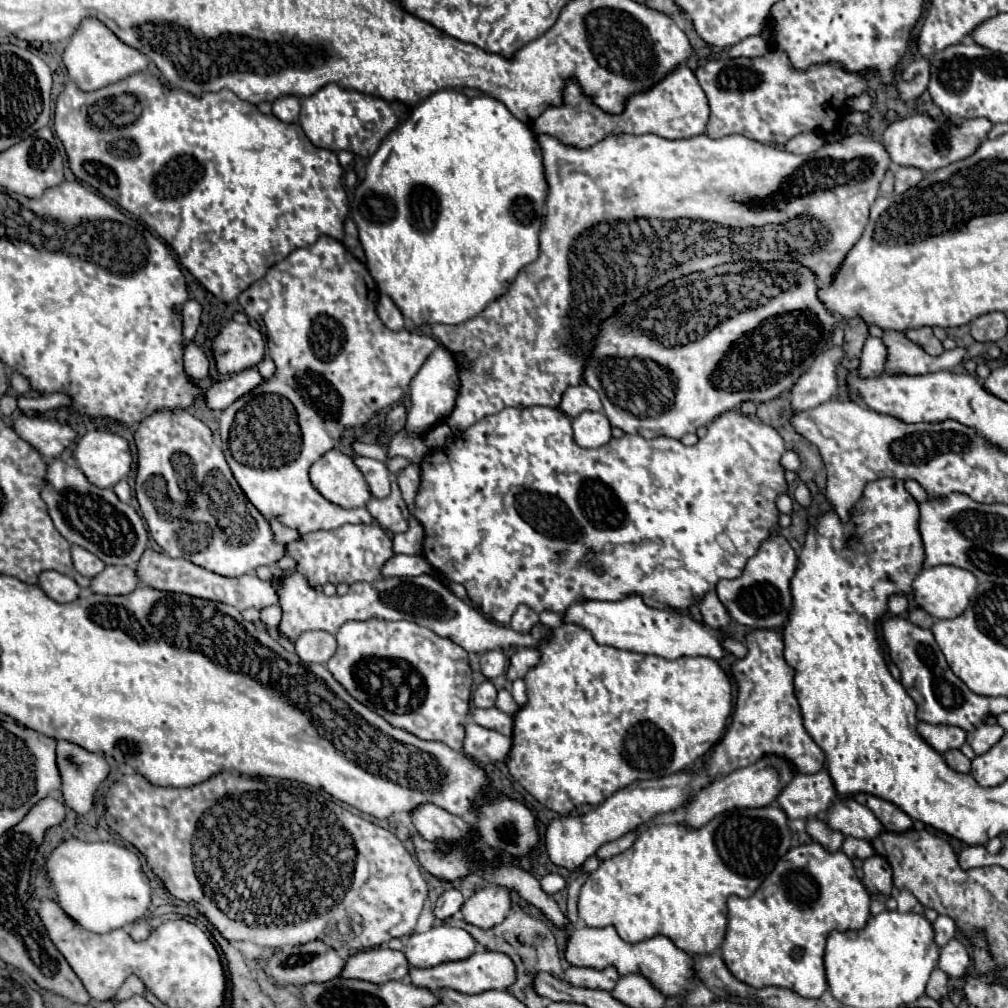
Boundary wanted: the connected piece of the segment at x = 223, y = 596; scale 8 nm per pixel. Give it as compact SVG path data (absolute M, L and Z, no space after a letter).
M146 549L144 555L140 557L138 567L136 567L136 577L144 585L148 585L152 589L170 591L170 593L186 593L190 597L220 601L220 603L226 603L226 605L236 607L238 611L244 611L248 607L262 609L262 607L268 607L268 605L278 603L278 587L280 585L262 581L254 573L240 575L240 577L222 577L218 573L212 573L212 571L208 571L204 567L194 565L192 561L172 559L166 553L160 553L160 551L154 551L154 549Z

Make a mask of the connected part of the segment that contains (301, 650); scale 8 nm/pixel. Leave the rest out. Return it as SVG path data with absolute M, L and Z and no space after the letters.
M306 631L296 639L296 653L304 663L326 663L334 651L336 639L326 631Z

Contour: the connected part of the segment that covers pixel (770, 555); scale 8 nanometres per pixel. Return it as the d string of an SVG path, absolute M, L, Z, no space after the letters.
M770 535L766 541L762 541L758 553L748 559L744 571L736 579L722 579L716 585L718 599L726 607L728 615L748 627L754 629L774 629L786 623L788 611L792 605L790 595L790 579L796 571L796 553L788 545L788 541L782 535Z

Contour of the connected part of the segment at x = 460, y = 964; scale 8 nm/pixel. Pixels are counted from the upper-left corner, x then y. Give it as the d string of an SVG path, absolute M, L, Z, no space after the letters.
M482 951L475 952L472 957L468 957L466 961L450 961L446 965L436 965L434 969L410 969L410 979L414 985L418 987L428 987L430 991L436 989L454 989L460 993L484 993L490 989L500 989L506 991L514 981L516 981L516 969L514 969L514 961L510 961L510 957L506 957L506 953L498 953L498 951Z

